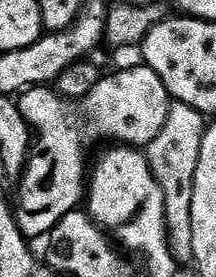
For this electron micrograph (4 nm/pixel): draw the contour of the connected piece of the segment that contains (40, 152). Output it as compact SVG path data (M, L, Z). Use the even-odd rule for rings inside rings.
M139 65L139 67L130 67L127 71L118 71L115 75L107 74L101 82L92 89L92 93L88 93L79 103L63 99L58 94L57 90L53 86L47 85L45 87L29 87L27 91L22 92L16 99L20 113L26 118L27 123L36 132L36 138L33 140L30 157L26 160L26 168L22 174L22 182L18 184L16 188L16 194L18 194L18 211L16 207L16 218L18 220L18 227L21 229L22 234L26 236L27 240L35 241L41 235L50 235L53 232L54 226L64 218L68 213L79 210L83 206L84 196L88 191L88 163L86 167L86 150L97 141L98 138L102 139L114 139L115 144L125 145L127 147L133 147L135 149L144 149L149 143L156 137L156 133L160 133L160 129L164 129L164 121L168 121L168 113L170 112L171 98L168 93L168 89L164 89L164 81L160 81L160 77L156 77L156 73L151 67L145 65Z

